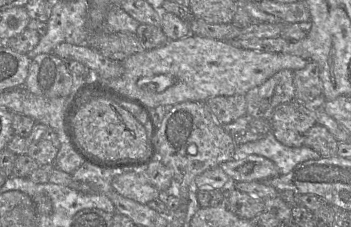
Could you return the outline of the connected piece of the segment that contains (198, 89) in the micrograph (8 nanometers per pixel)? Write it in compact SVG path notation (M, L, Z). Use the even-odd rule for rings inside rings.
M190 33L179 40L168 40L161 47L150 50L145 49L142 52L129 56L122 61L124 73L121 77L101 80L119 92L136 98L146 106L154 109L158 106L173 106L186 101L206 102L208 99L216 96L246 95L248 91L260 86L275 73L284 69L292 71L300 70L305 68L307 63L306 59L293 54L256 52L232 46L227 41L201 37ZM155 75L170 76L175 80L175 83L160 93L155 92L154 87L151 86L146 86L145 88L138 87L139 78Z

